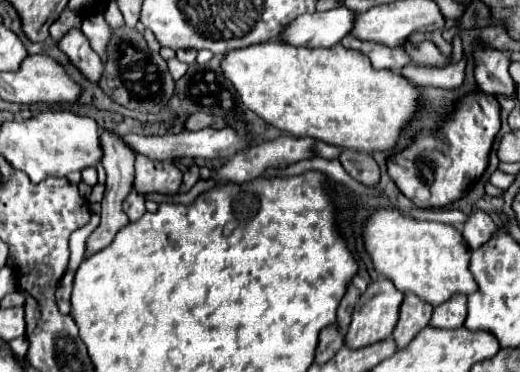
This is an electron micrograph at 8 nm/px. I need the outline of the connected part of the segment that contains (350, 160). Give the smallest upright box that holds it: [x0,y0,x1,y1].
[339,150,379,186]

